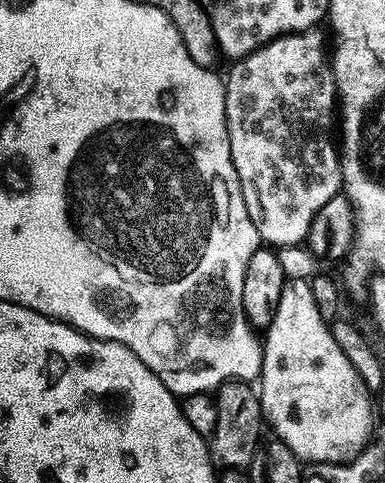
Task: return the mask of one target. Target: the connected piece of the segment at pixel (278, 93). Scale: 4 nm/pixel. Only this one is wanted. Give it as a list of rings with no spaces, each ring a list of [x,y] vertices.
[[[320,30],[277,36],[244,59],[235,61],[231,67],[224,89],[226,122],[230,154],[234,170],[238,170],[238,182],[250,222],[254,222],[265,245],[303,245],[314,217],[320,215],[326,202],[337,199],[342,188],[338,148],[328,141],[328,131],[334,128],[338,97],[330,56],[327,51],[324,53],[324,36]]]

